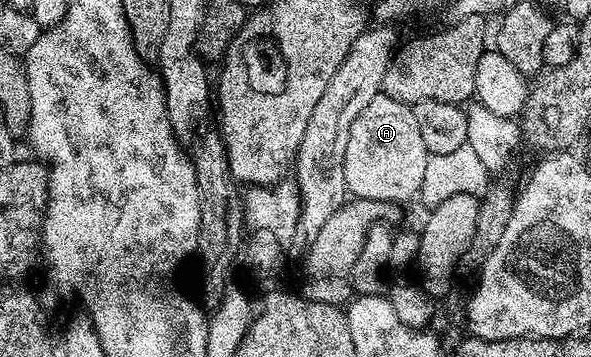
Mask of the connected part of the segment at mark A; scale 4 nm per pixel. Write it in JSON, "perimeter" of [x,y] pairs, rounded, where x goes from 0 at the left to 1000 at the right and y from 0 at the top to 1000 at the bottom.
{"perimeter":[[[643,261],[636,275],[631,275],[631,283],[624,286],[623,297],[618,297],[618,303],[611,308],[611,319],[604,325],[604,333],[597,342],[597,356],[591,370],[591,395],[584,420],[584,504],[589,541],[602,557],[658,563],[673,571],[685,569],[684,563],[695,552],[701,557],[707,546],[714,501],[719,499],[719,473],[724,465],[726,437],[728,426],[719,409],[719,395],[714,392],[712,361],[707,356],[706,325],[701,305],[690,291],[672,286],[670,277],[658,275],[657,266]]]}

